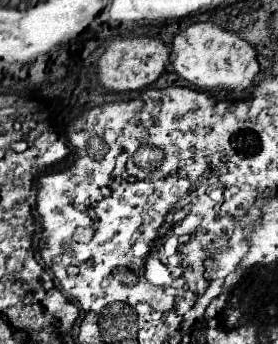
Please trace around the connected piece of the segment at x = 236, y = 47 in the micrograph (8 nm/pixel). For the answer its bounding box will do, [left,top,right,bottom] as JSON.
[171,22,259,92]

